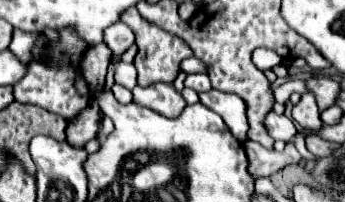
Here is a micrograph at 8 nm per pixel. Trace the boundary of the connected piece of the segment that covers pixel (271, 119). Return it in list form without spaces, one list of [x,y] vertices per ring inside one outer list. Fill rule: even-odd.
[[[270,113],[266,117],[266,129],[268,129],[268,133],[270,133],[272,139],[286,141],[286,143],[292,141],[292,137],[298,133],[296,123],[290,117],[278,115],[278,113]]]

